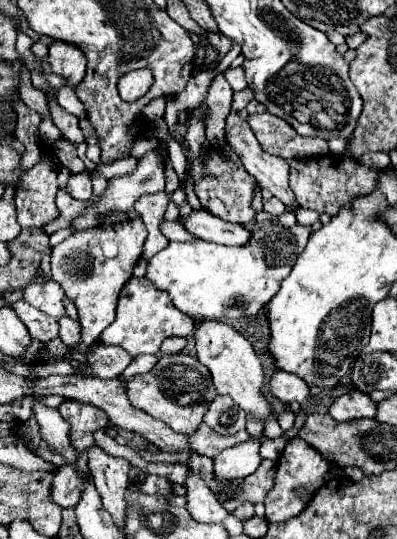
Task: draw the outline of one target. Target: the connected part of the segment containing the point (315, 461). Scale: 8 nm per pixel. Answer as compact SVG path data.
M295 437L287 443L283 455L279 457L279 469L277 469L277 477L275 477L275 487L271 491L271 495L267 495L265 499L265 507L267 507L267 521L269 523L279 523L279 521L287 521L295 515L299 515L299 511L305 507L305 501L301 501L295 495L295 489L299 485L323 485L323 477L329 469L329 461L323 459L323 455L319 455L307 441Z

